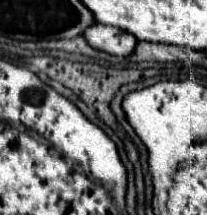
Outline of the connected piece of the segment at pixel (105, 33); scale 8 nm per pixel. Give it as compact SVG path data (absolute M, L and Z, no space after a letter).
M93 23L83 31L85 41L99 51L105 51L109 55L129 55L133 51L133 47L137 45L137 39L117 27L109 27L109 25L99 25Z

